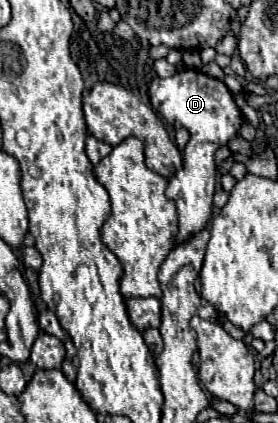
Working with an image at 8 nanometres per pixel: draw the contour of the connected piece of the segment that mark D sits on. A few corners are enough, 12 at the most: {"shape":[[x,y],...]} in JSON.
{"shape":[[197,69],[149,85],[153,109],[189,131],[167,177],[177,245],[207,225],[215,151],[245,117],[223,81]]}

